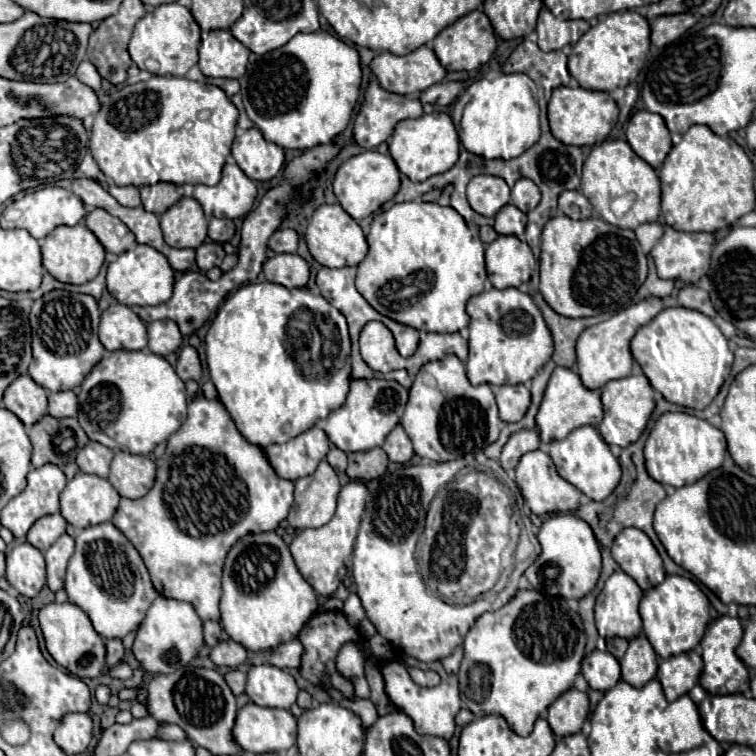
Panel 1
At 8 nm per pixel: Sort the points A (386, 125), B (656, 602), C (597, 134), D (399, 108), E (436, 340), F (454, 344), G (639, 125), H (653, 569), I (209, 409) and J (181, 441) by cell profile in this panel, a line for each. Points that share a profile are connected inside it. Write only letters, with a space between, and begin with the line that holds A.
A D
B
C
E F
G
H
I J

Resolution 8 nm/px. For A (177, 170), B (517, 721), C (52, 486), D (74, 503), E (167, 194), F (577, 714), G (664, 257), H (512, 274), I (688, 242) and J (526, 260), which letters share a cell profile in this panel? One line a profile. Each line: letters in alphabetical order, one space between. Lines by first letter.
A
B
C
D
E
F
G I
H J

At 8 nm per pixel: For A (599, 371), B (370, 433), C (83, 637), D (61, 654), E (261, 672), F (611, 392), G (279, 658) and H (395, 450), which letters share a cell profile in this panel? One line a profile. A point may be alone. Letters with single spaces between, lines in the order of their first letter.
A
B
C D
E
F
G
H

